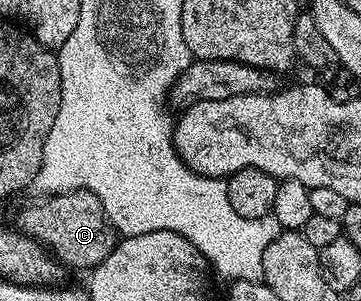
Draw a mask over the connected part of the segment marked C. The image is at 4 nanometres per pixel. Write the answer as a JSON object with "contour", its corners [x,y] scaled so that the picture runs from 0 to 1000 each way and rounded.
{"contour":[[[172,631],[139,641],[127,658],[136,658],[127,671],[114,671],[105,684],[80,684],[50,718],[44,748],[55,771],[133,834],[172,887],[205,884],[213,897],[244,900],[271,884],[313,831],[319,777],[305,754],[302,728],[291,718],[291,694],[269,668],[269,654],[249,631]]]}

